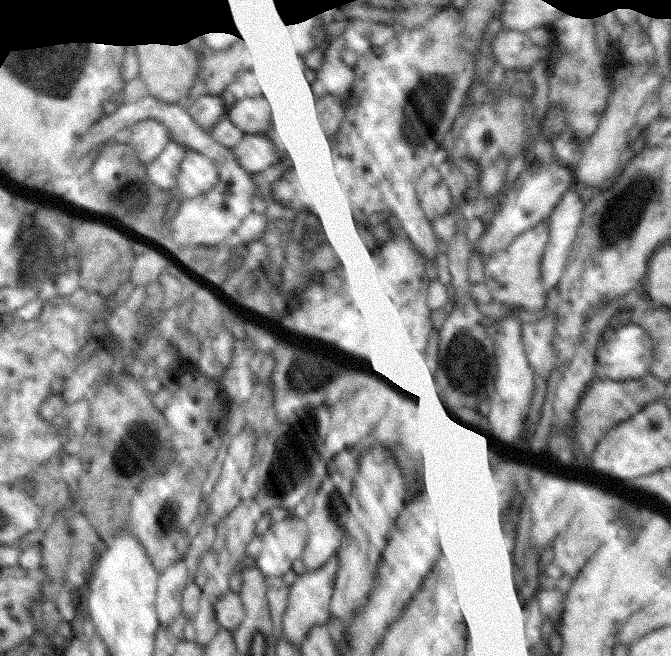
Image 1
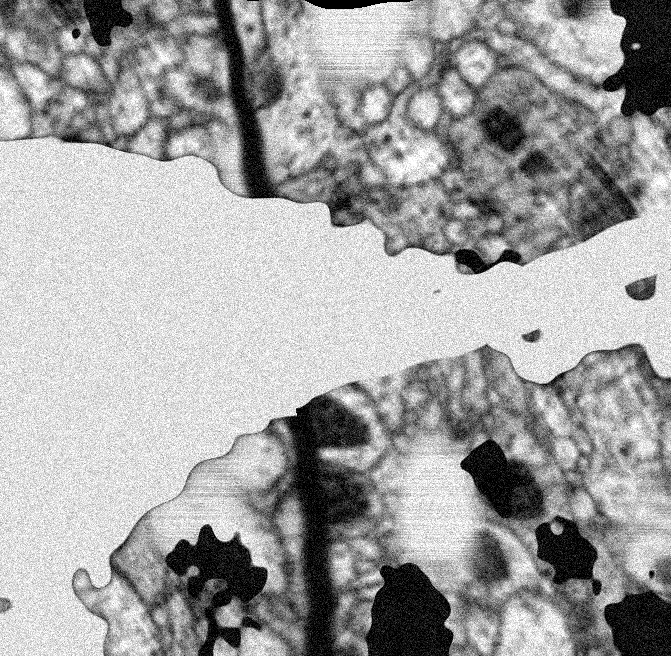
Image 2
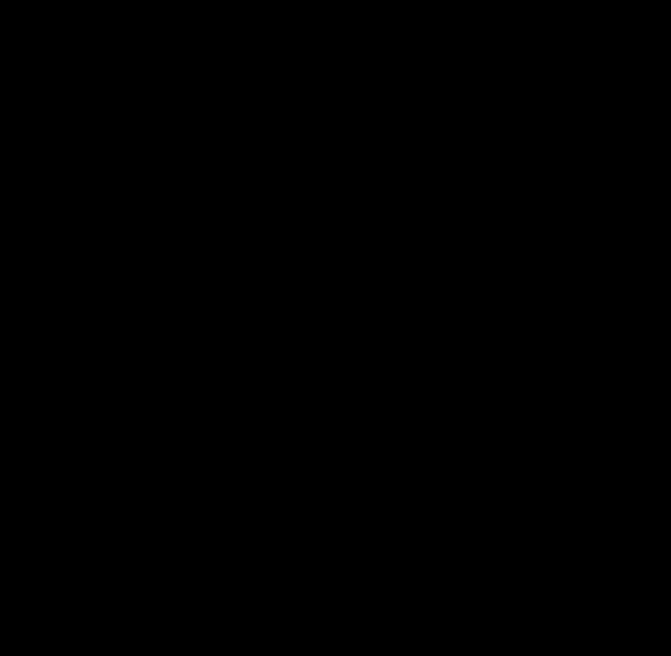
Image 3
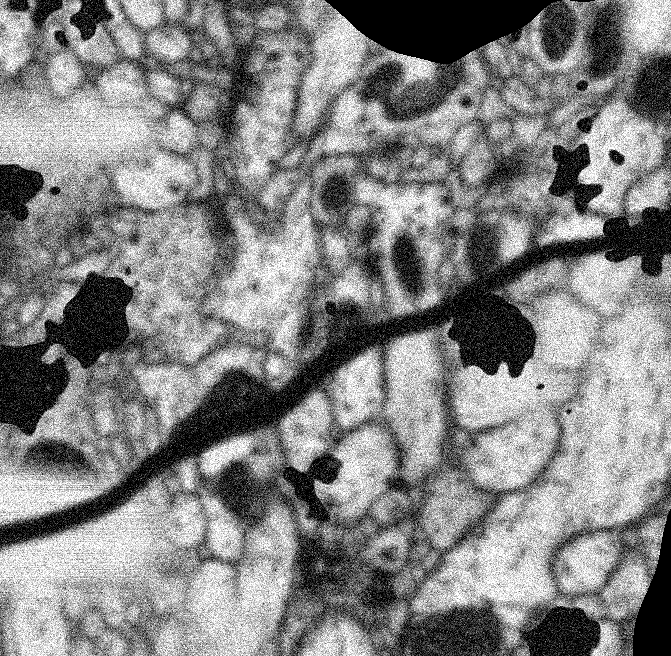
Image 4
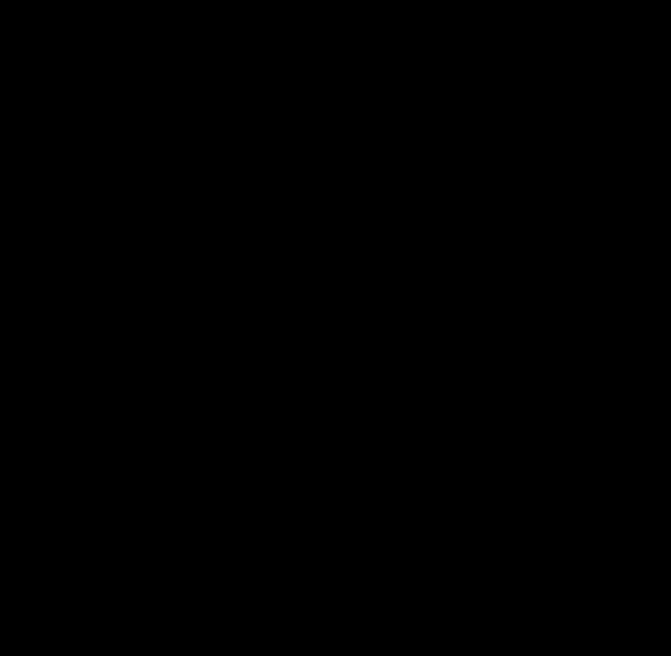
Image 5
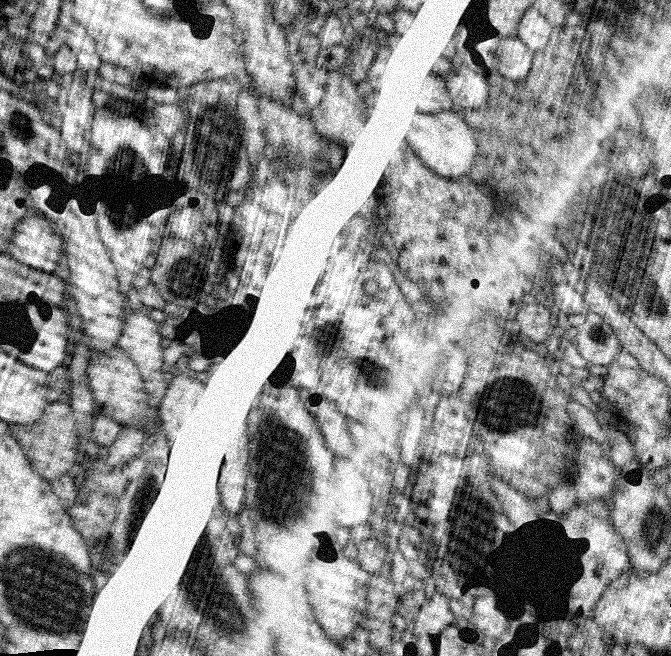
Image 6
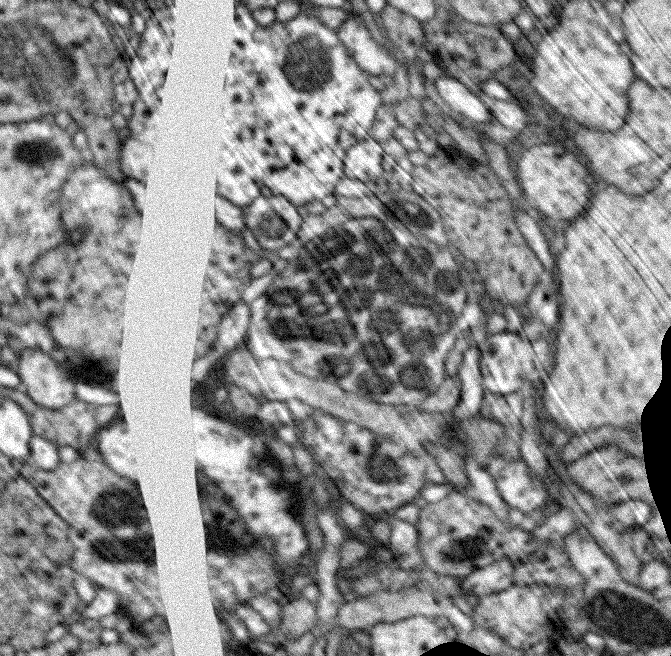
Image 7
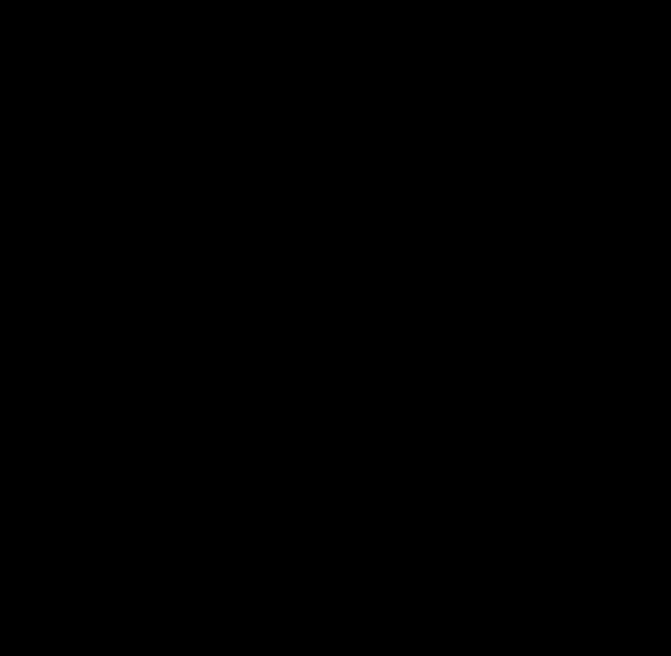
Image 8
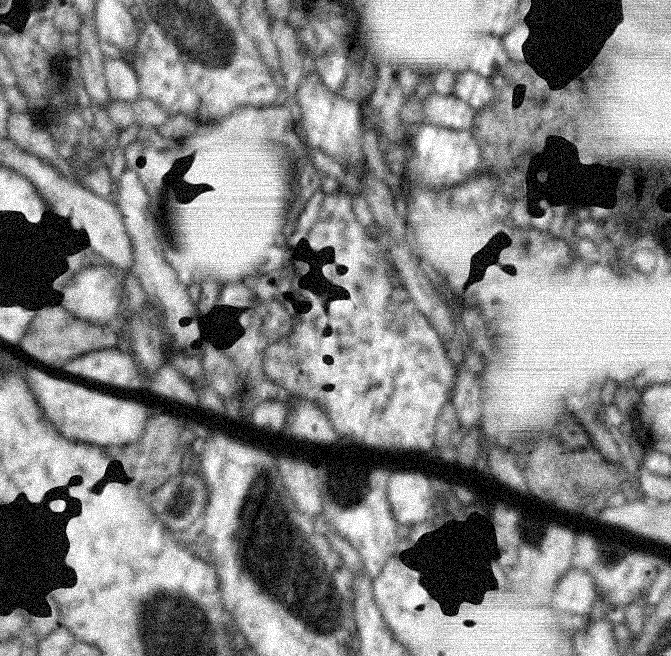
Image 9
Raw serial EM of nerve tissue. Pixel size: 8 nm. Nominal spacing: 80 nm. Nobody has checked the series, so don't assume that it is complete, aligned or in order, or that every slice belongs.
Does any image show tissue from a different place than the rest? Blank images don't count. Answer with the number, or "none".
7

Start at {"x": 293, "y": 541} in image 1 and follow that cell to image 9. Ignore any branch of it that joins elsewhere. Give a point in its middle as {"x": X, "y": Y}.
{"x": 410, "y": 495}

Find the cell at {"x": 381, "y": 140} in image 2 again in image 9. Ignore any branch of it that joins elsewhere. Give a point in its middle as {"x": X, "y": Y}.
{"x": 443, "y": 158}

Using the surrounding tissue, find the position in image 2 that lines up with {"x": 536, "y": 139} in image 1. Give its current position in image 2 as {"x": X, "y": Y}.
{"x": 206, "y": 99}

